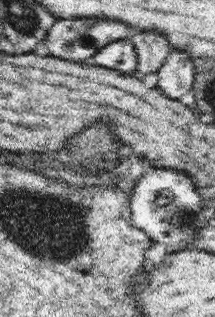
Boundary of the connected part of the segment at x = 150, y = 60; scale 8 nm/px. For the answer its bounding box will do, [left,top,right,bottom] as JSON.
[134,31,172,75]

